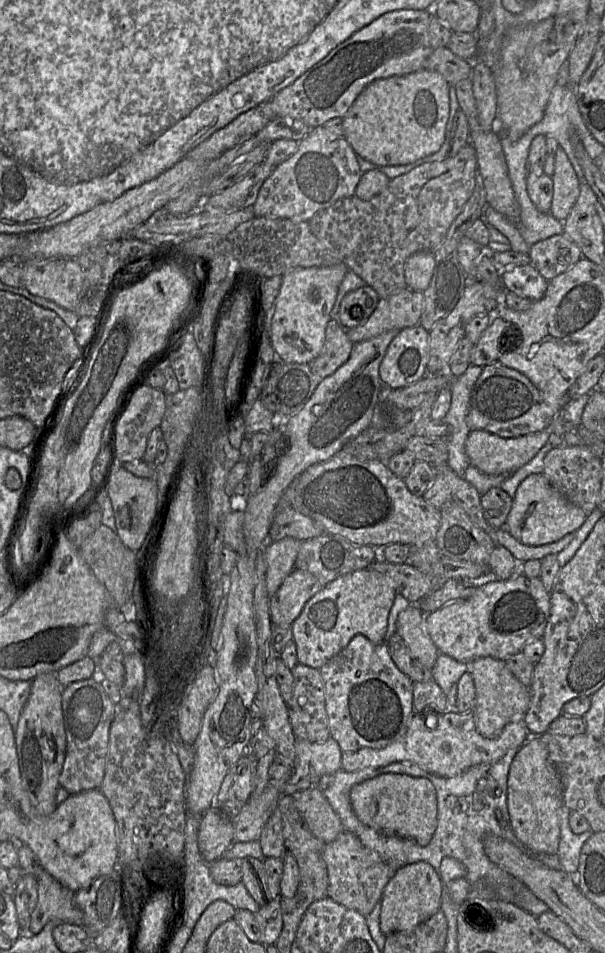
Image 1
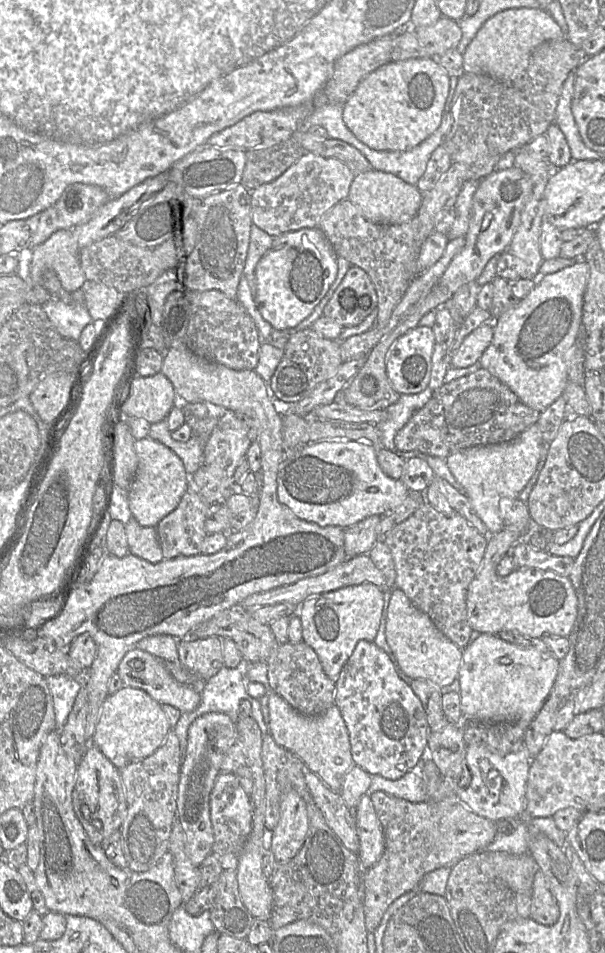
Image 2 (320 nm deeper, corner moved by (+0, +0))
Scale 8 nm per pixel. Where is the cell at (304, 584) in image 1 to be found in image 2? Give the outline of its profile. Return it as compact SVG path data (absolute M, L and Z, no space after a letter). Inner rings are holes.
M371 515L345 529L345 553L347 558L367 554L379 540L377 526L381 515Z

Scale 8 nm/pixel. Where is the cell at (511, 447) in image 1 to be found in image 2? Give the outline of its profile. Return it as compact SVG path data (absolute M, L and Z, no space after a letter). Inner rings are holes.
M535 423L512 441L473 446L446 458L450 471L464 487L466 496L486 524L489 534L497 533L505 527L500 504L518 498L537 469L543 442L541 431Z

